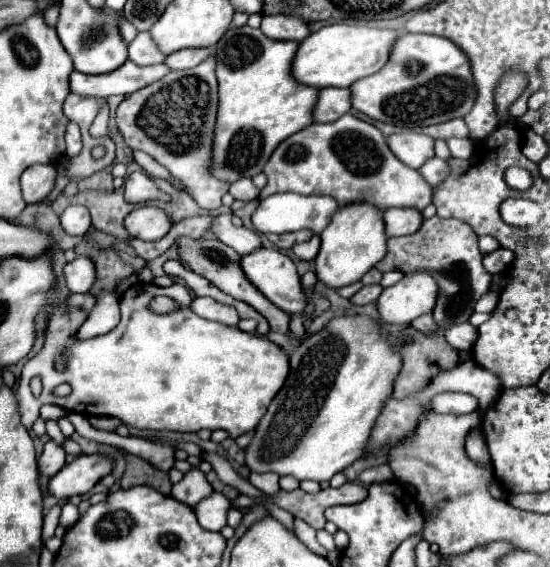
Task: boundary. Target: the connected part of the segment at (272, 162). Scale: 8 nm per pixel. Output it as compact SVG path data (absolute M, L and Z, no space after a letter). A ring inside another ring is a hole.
M345 114L335 122L311 124L289 136L275 148L263 172L269 182L261 190L259 198L267 198L275 192L325 194L333 196L339 204L367 200L381 210L393 206L423 210L433 200L433 186L427 184L417 170L407 168L399 158L395 158L387 148L381 130L351 114Z

